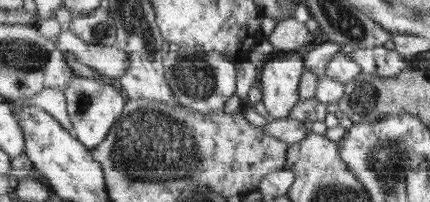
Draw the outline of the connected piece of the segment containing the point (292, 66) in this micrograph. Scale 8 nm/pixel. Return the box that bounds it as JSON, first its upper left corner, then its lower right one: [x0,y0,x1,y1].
[259,51,305,123]

